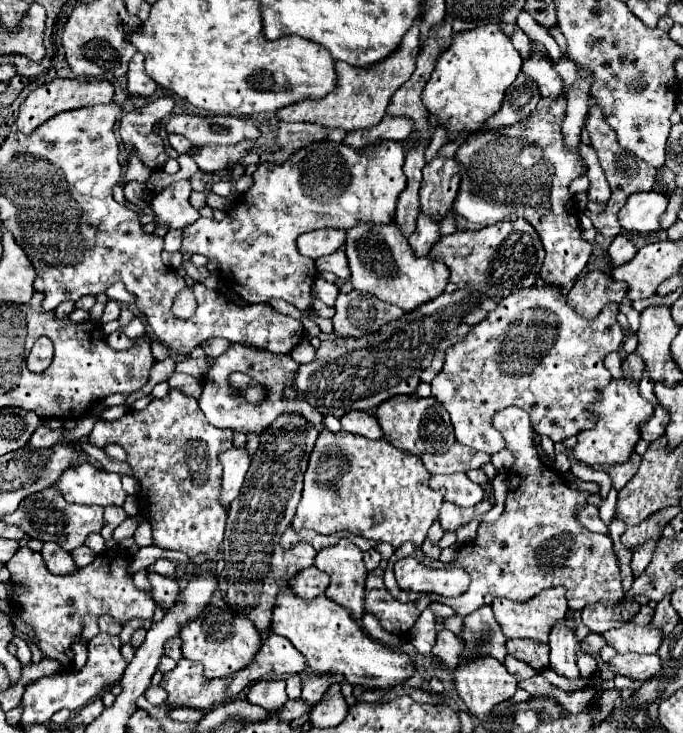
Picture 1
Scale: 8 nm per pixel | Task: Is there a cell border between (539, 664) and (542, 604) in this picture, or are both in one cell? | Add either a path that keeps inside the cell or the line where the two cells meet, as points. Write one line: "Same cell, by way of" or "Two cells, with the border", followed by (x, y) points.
Two cells, with the border (508, 640), (521, 638), (534, 639), (535, 641), (540, 641), (541, 643), (548, 643)

